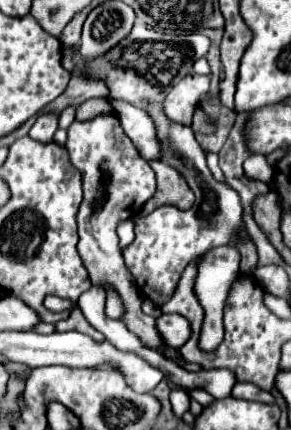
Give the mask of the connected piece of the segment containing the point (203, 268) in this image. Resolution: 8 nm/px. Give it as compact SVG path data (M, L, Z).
M223 246L215 247L213 251L207 251L201 265L199 265L199 273L197 273L197 281L195 281L195 293L197 293L197 299L203 303L203 309L205 309L201 339L199 339L199 347L204 351L216 349L223 340L223 303L227 299L227 291L229 291L233 279L240 273L240 260L240 254L235 247Z

